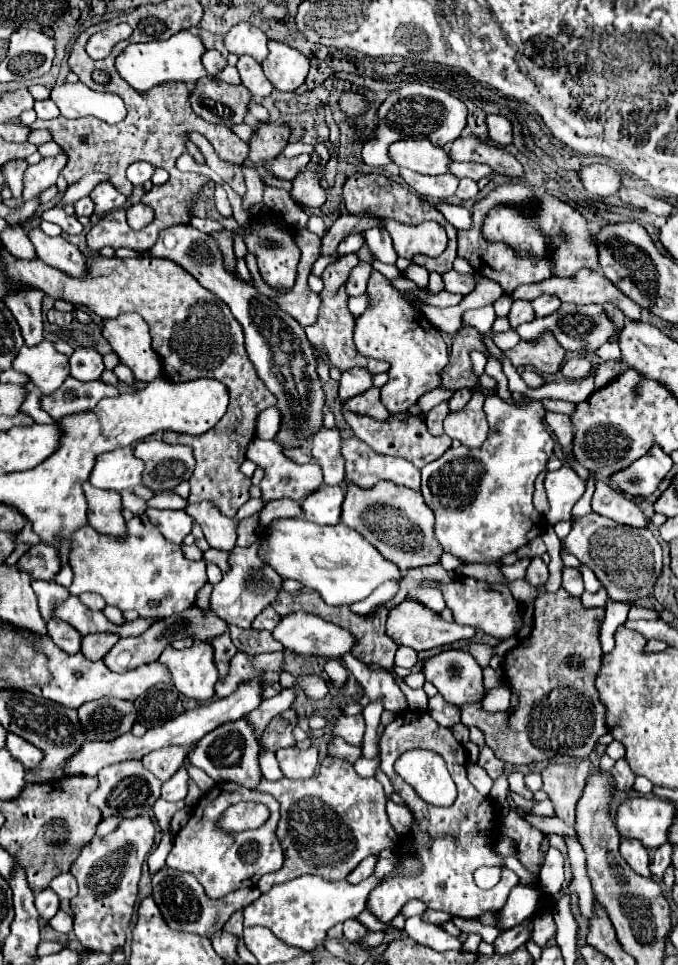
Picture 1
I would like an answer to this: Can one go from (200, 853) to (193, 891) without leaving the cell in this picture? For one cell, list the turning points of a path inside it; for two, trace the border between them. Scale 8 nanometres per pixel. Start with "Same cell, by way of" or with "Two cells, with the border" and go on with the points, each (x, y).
Two cells, with the border (165, 867), (194, 874), (195, 878), (205, 889), (207, 896), (212, 899), (227, 897), (227, 894), (238, 890), (240, 887), (244, 887)

